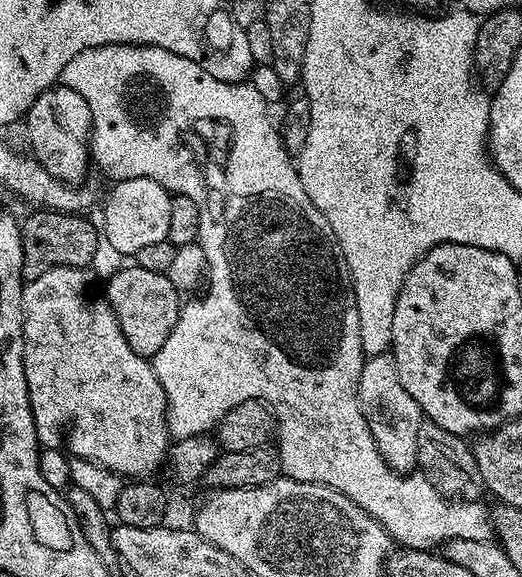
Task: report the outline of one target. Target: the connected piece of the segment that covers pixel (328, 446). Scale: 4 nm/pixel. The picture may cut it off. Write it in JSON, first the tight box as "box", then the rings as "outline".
{"box":[60,45,494,549],"outline":[[[104,45],[87,51],[79,51],[67,67],[63,67],[60,84],[71,91],[79,91],[83,99],[87,99],[87,107],[91,107],[94,126],[109,125],[109,161],[117,165],[117,181],[127,179],[155,179],[170,194],[182,193],[195,203],[199,203],[199,235],[197,241],[203,247],[205,268],[207,270],[207,286],[205,297],[198,301],[186,300],[181,306],[181,314],[167,335],[167,343],[159,347],[157,354],[151,359],[151,364],[159,383],[165,392],[167,412],[165,422],[169,424],[169,436],[199,437],[216,430],[218,423],[235,407],[238,401],[264,401],[273,410],[275,417],[275,448],[281,458],[281,472],[286,477],[296,481],[306,481],[316,485],[326,485],[351,499],[367,515],[371,515],[382,527],[389,532],[390,538],[395,539],[398,546],[406,549],[428,549],[444,544],[451,539],[483,539],[490,540],[494,536],[494,524],[490,510],[481,506],[480,500],[451,501],[443,494],[437,493],[435,487],[420,471],[410,471],[406,474],[395,473],[385,464],[383,455],[375,447],[375,439],[367,427],[367,419],[363,419],[363,411],[359,407],[357,388],[359,375],[365,366],[365,352],[361,346],[359,335],[359,311],[355,307],[355,295],[349,283],[349,272],[341,256],[341,250],[333,240],[333,232],[327,219],[307,199],[307,191],[303,191],[301,180],[297,174],[297,166],[291,160],[291,154],[281,141],[278,126],[269,118],[270,106],[266,105],[263,95],[255,91],[248,83],[232,85],[223,79],[215,79],[215,75],[207,75],[199,63],[187,59],[183,55],[175,55],[163,47],[154,45]]]}

